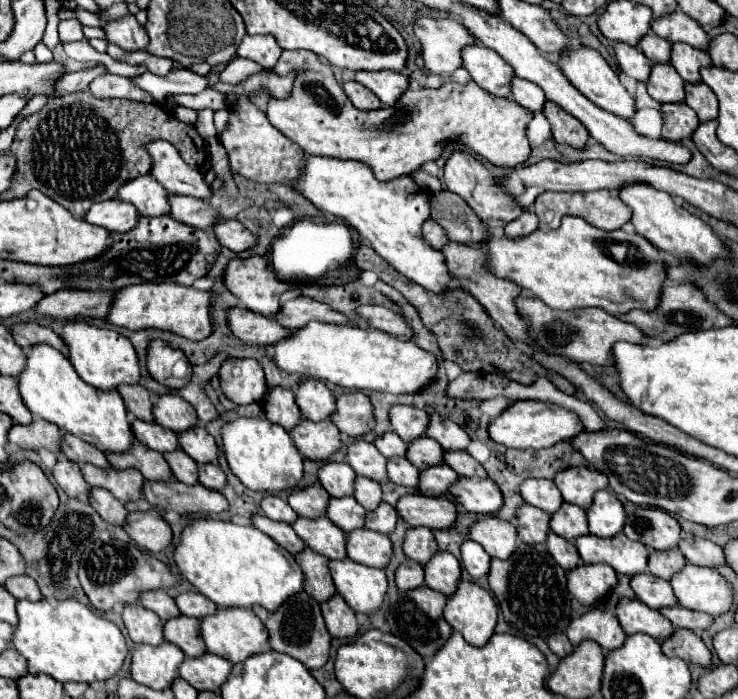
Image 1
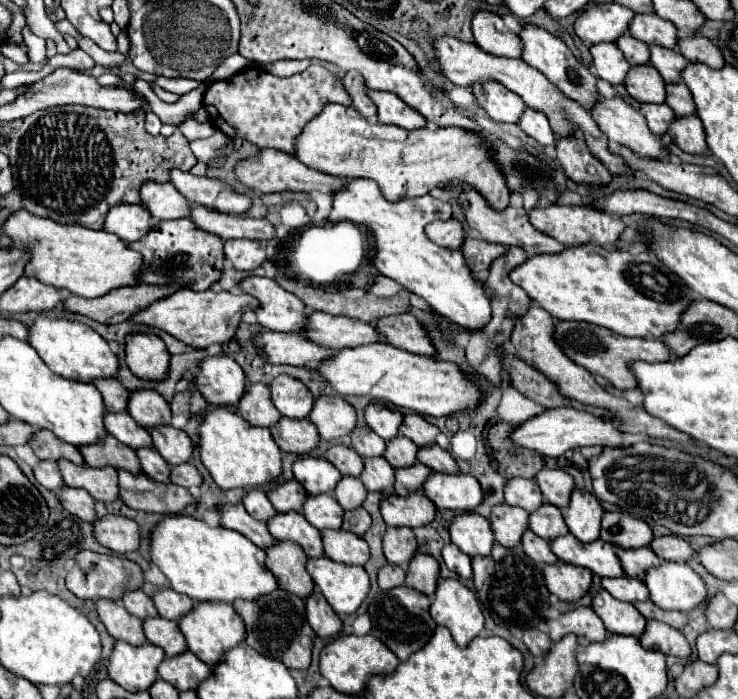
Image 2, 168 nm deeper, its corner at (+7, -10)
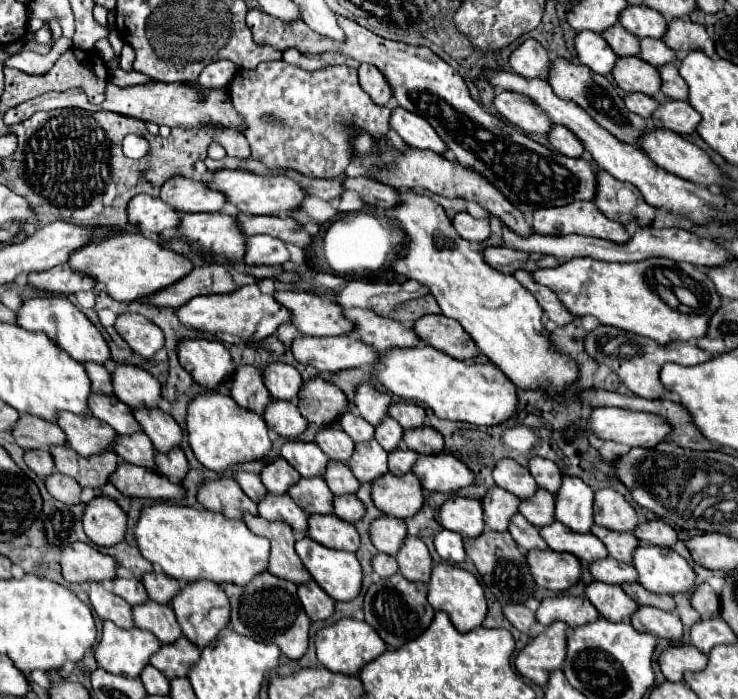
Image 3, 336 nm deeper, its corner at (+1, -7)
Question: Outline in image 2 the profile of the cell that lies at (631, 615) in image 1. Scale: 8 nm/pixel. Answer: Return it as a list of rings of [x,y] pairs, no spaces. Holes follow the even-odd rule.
[[[599,590],[593,594],[591,608],[599,614],[607,632],[641,636],[641,632],[645,630],[647,620],[635,610],[635,606],[629,602],[619,602],[607,590]]]

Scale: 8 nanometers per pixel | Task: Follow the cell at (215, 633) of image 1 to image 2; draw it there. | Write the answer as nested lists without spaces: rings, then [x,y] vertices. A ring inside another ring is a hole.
[[[195,602],[195,606],[179,618],[179,628],[185,636],[187,648],[205,664],[217,664],[229,646],[239,646],[245,642],[245,626],[241,616],[227,602]]]

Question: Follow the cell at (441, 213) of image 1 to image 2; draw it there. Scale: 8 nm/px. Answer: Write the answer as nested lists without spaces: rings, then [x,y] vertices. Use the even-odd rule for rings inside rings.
[[[467,238],[461,250],[463,250],[465,260],[467,260],[467,264],[469,264],[469,268],[473,272],[489,270],[493,260],[497,260],[497,258],[507,254],[505,246],[493,244],[493,242],[485,242],[485,240],[479,240],[479,238]]]

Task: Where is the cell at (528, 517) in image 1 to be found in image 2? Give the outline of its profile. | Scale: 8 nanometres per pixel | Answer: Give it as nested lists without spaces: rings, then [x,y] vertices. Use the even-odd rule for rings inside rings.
[[[499,504],[493,506],[491,510],[491,530],[493,530],[493,538],[495,542],[499,542],[501,546],[513,548],[521,544],[521,534],[525,532],[527,522],[529,522],[529,514],[521,508],[513,508],[509,504]]]

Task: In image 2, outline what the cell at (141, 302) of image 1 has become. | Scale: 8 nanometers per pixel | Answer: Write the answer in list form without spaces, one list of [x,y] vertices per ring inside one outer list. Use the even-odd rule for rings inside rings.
[[[181,288],[173,296],[153,302],[147,310],[141,310],[131,320],[137,324],[161,328],[161,330],[169,332],[171,336],[175,336],[177,340],[193,346],[193,348],[207,348],[213,342],[225,344],[225,342],[233,340],[235,332],[241,324],[241,316],[247,310],[257,310],[257,308],[259,308],[259,300],[249,296],[249,294],[231,294],[225,290],[221,290],[221,292],[213,292],[213,290],[197,292],[197,290]]]

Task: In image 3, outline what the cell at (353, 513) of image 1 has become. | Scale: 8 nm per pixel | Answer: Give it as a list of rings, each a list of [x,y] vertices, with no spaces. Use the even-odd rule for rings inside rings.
[[[313,477],[313,479],[301,479],[297,485],[289,489],[291,499],[309,515],[319,513],[319,515],[329,515],[333,513],[333,499],[335,495],[327,487],[323,477]]]

